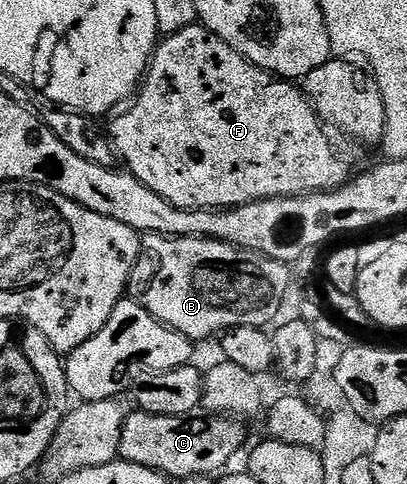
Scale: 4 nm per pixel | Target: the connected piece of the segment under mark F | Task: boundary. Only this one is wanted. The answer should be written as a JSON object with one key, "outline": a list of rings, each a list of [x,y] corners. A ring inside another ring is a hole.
{"outline":[[[200,24],[188,26],[186,30],[180,30],[178,34],[170,34],[158,45],[131,105],[125,109],[122,109],[112,119],[114,122],[110,124],[109,131],[107,131],[116,157],[120,161],[122,158],[125,161],[124,169],[128,173],[134,174],[143,184],[147,184],[147,188],[151,188],[151,192],[159,192],[159,196],[163,196],[163,200],[184,210],[225,210],[229,206],[242,206],[264,198],[289,198],[292,194],[312,194],[323,190],[336,190],[337,187],[344,186],[351,177],[348,164],[333,151],[333,146],[329,143],[328,136],[325,135],[326,127],[323,125],[323,120],[313,109],[312,102],[305,97],[304,89],[292,81],[271,75],[263,68],[251,64],[251,60],[247,60],[239,52],[235,52],[235,48],[231,48],[231,44],[219,40],[219,36],[215,36]]]}

